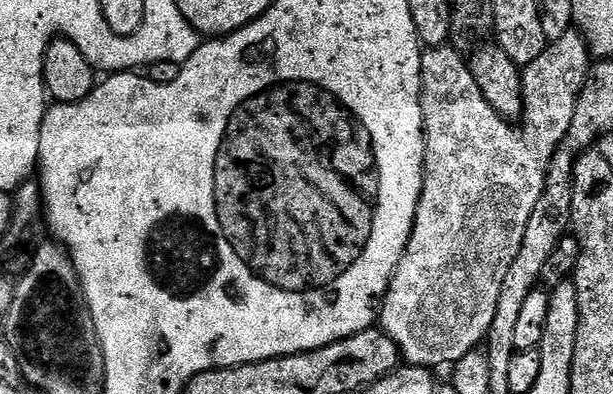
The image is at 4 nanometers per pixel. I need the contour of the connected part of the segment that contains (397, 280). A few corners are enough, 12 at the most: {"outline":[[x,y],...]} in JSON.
{"outline":[[422,51],[426,171],[380,328],[411,366],[485,343],[592,65],[522,70],[523,130]]}

